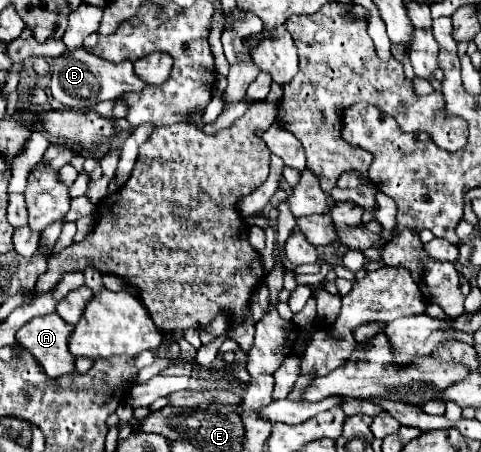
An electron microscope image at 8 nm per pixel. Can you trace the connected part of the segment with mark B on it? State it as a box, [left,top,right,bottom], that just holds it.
[49,49,147,107]

